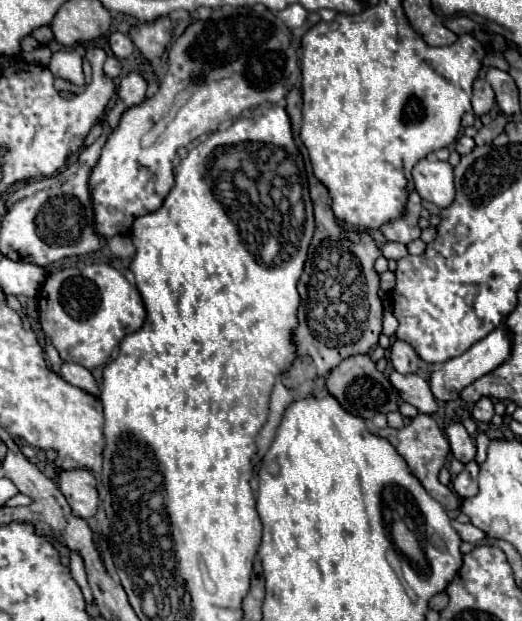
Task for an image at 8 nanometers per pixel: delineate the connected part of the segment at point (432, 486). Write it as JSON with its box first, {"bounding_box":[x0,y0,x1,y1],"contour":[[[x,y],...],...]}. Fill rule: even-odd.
{"bounding_box":[377,413,459,511],"contour":[[[419,413],[415,419],[411,419],[411,423],[407,427],[403,427],[403,429],[385,427],[385,429],[379,429],[377,435],[383,437],[383,439],[387,439],[397,449],[397,453],[407,461],[407,467],[411,469],[411,473],[419,479],[419,483],[427,489],[427,493],[433,499],[437,499],[447,511],[455,511],[459,507],[459,497],[449,487],[441,485],[439,479],[437,479],[437,473],[445,465],[445,459],[449,455],[449,443],[443,437],[443,433],[437,427],[437,423],[433,421],[433,417]]]}

